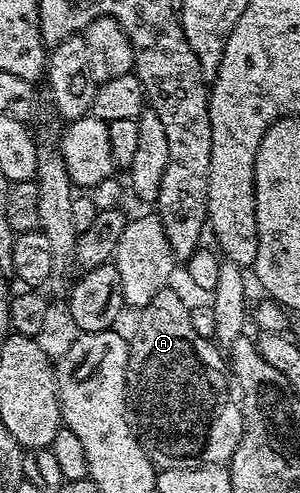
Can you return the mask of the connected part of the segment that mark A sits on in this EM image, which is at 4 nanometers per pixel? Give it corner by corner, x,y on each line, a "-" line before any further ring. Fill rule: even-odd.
167,286
160,289
152,298
152,302
148,302
148,306
137,313
138,329
135,330
134,337
131,335
128,340
130,353
128,354
128,366
126,367
126,398
129,411
132,413
132,424
136,429
138,441
142,444
142,449
148,454
148,458
153,462
155,469
222,466
232,458
232,454
242,437
242,404
232,387
228,360
226,364
225,358
218,353
219,345
213,339
206,339
197,333
196,327
192,326
192,318
190,317
191,305
189,303
185,304
182,301
181,294
173,292
172,288

